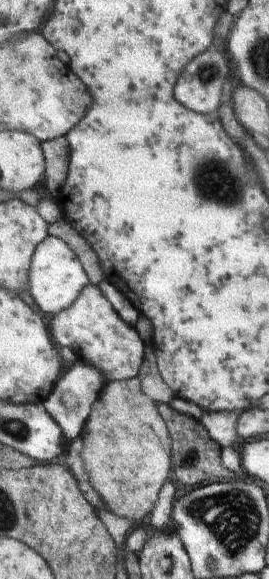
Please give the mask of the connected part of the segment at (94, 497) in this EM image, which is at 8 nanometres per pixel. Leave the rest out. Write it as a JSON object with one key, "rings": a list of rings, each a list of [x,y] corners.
{"rings":[[[83,437],[68,441],[64,453],[67,466],[69,466],[70,472],[75,476],[75,479],[78,480],[79,488],[86,495],[87,500],[91,502],[91,505],[96,510],[99,508],[105,509],[104,504],[99,499],[97,490],[93,488],[91,480],[89,480],[89,472],[85,470],[81,452],[83,452]]]}

